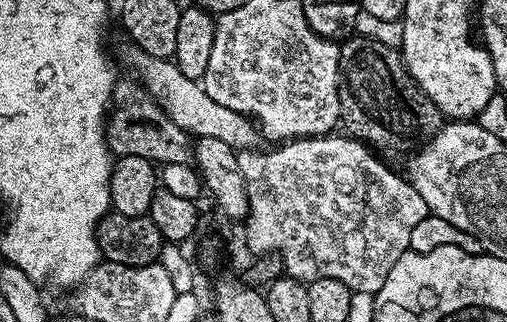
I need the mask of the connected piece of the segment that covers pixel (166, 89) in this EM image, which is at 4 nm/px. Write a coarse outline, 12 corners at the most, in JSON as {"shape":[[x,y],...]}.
{"shape":[[125,59],[171,121],[197,139],[258,146],[248,115],[211,101],[172,59]]}

